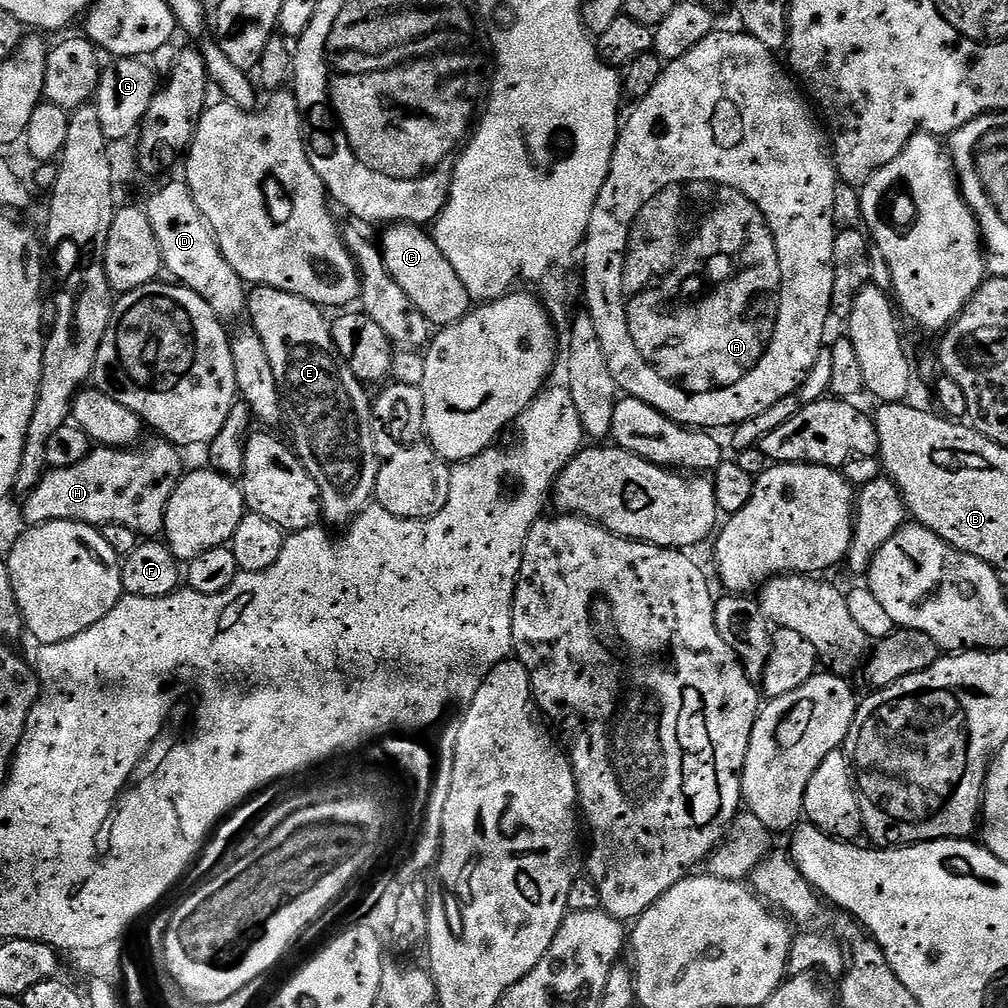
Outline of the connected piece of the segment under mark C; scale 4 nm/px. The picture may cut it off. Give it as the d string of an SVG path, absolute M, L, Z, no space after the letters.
M393 223L383 229L384 237L378 240L380 253L384 256L386 270L406 290L406 298L427 318L429 325L447 326L456 324L468 315L470 297L466 286L454 274L454 266L446 262L446 254L438 250L435 240L421 225Z

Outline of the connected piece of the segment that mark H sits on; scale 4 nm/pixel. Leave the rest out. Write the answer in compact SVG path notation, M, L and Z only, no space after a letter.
M155 438L147 444L130 448L97 447L88 453L86 459L74 466L65 468L52 468L45 471L43 478L37 482L36 487L27 493L22 500L23 523L28 526L49 524L55 520L73 520L93 526L117 524L126 527L144 538L156 538L164 531L164 515L170 498L180 481L182 467L180 468L181 449L175 444L169 444L163 438Z

